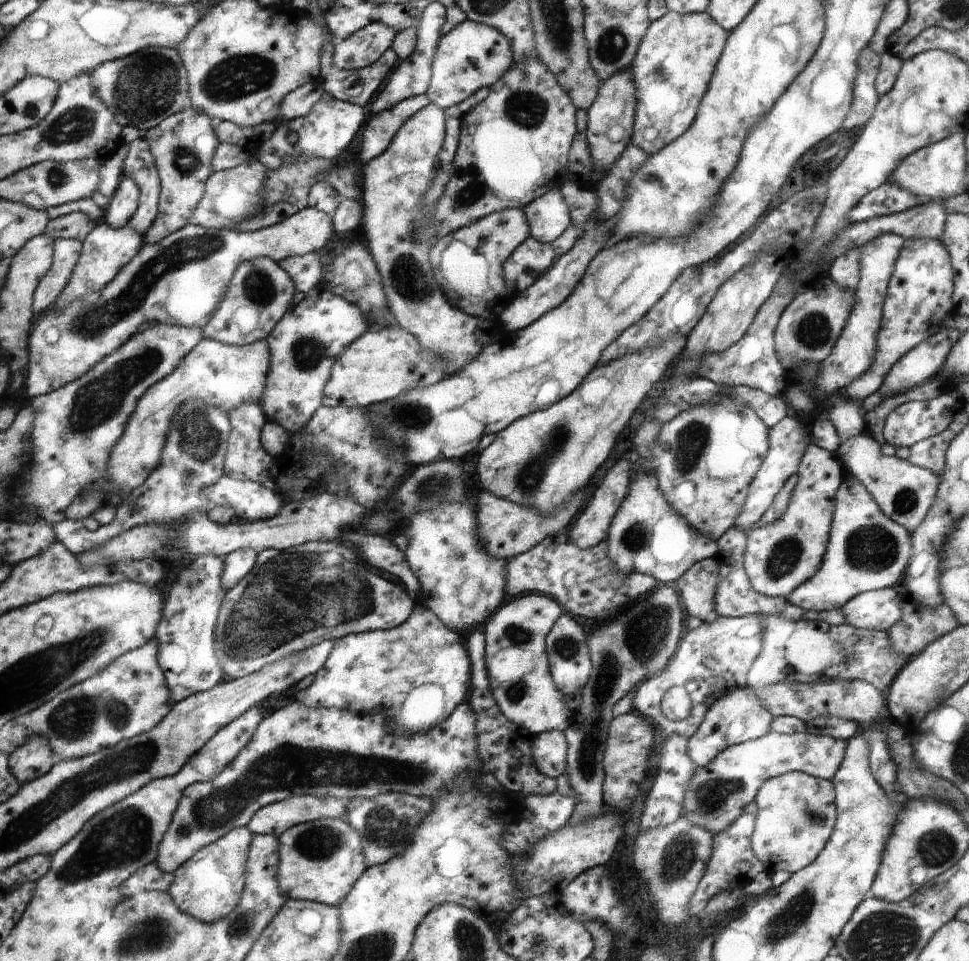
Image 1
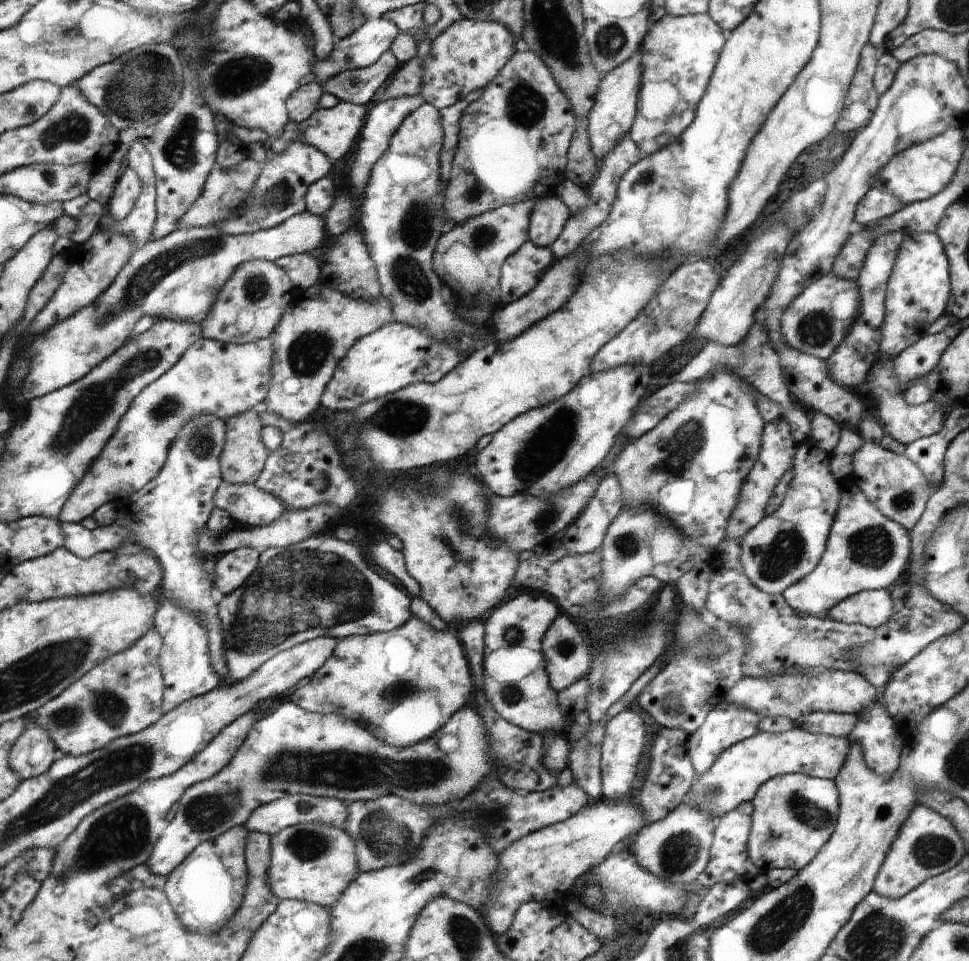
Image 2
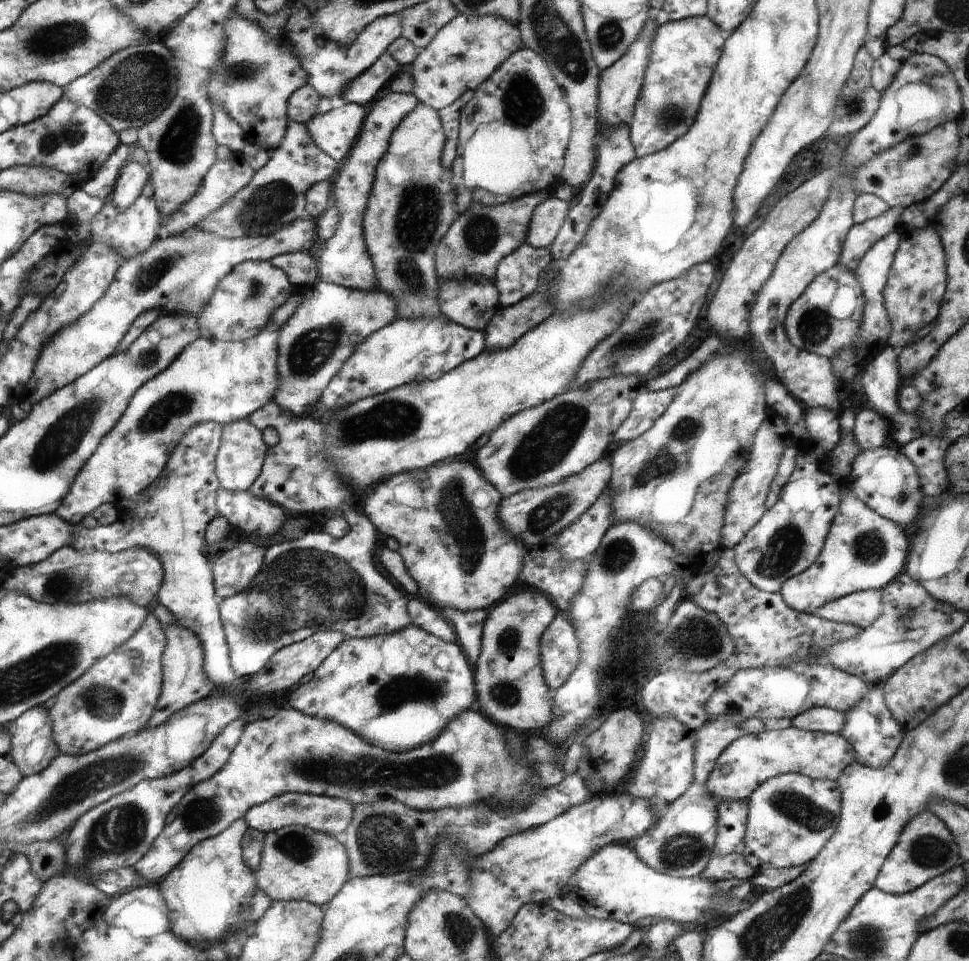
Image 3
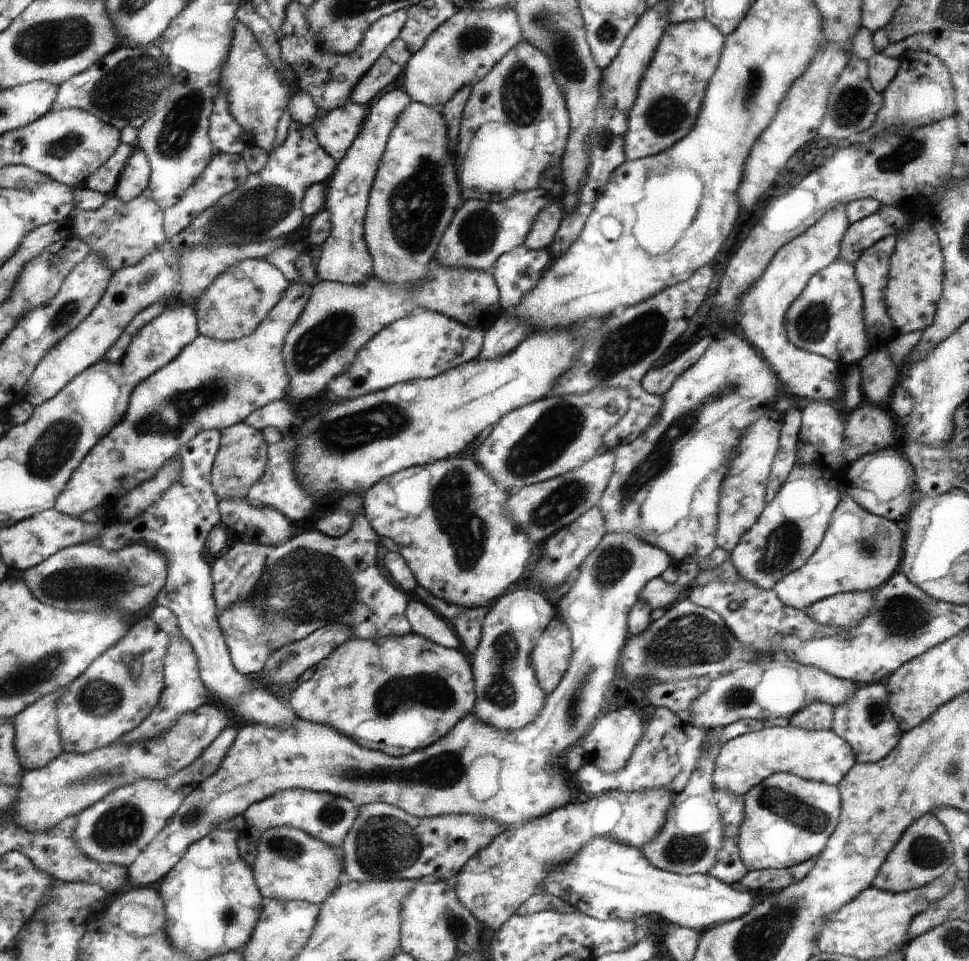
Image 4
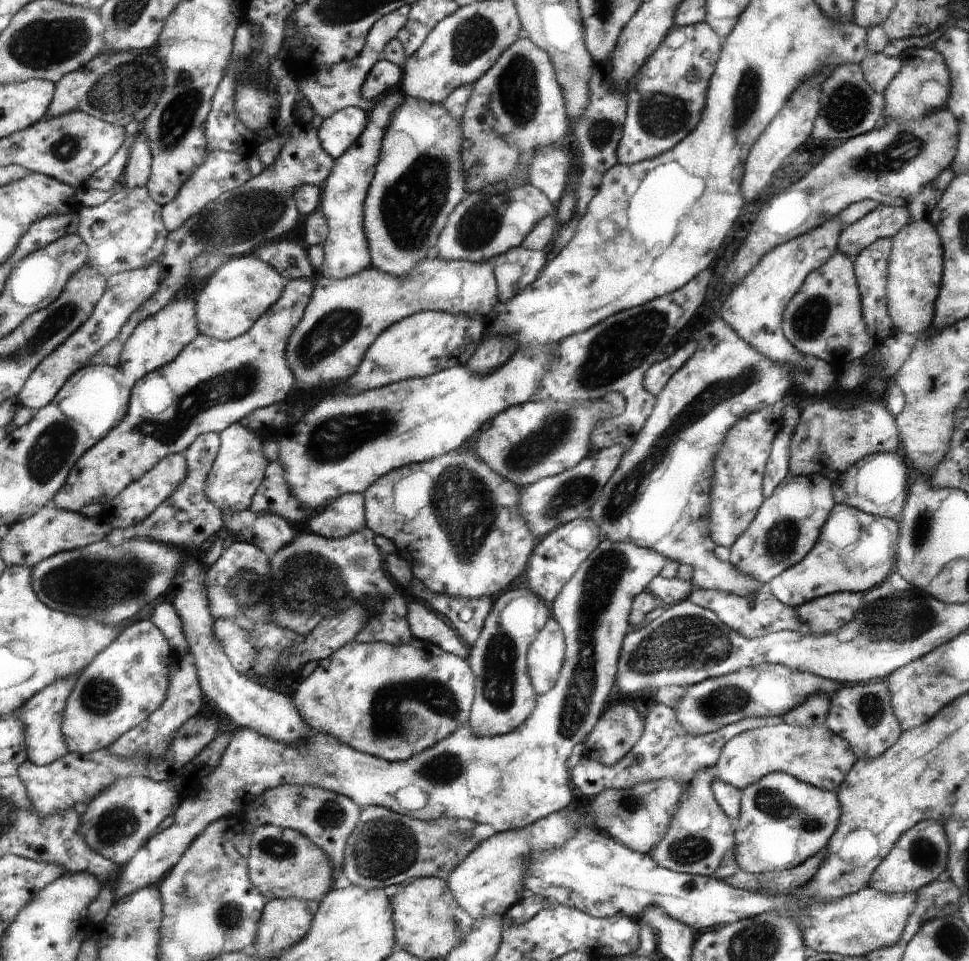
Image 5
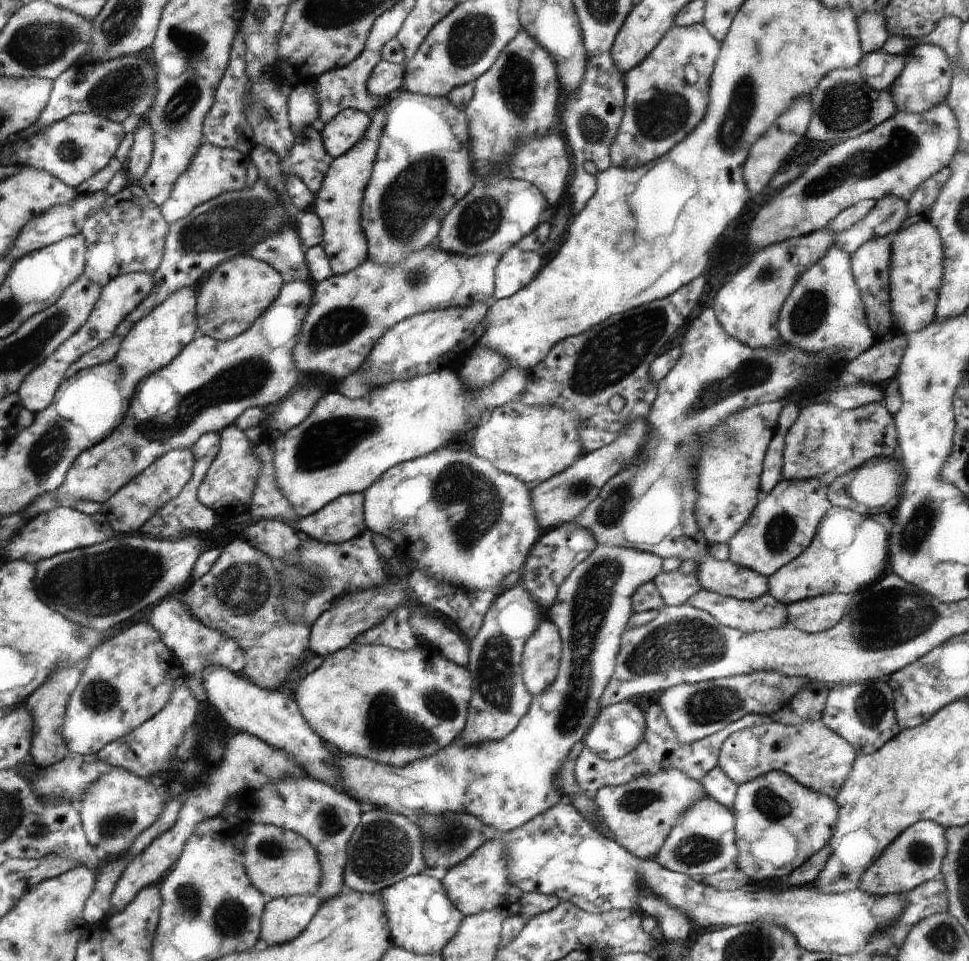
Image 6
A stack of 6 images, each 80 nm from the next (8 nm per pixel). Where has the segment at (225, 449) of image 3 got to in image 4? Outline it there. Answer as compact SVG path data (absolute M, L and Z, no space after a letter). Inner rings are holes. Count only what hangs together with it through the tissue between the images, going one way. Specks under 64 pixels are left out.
M245 422L222 429L222 454L218 454L218 466L214 469L213 489L218 490L218 498L246 498L251 484L261 477L267 465L267 442L262 431Z

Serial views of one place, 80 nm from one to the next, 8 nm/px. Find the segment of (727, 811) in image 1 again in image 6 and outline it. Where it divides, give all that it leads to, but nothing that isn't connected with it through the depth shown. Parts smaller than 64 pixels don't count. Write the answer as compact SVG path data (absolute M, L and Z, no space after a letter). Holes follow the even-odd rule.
M822 720L806 721L796 726L772 721L730 734L721 746L719 767L738 787L770 771L780 771L810 787L810 790L835 799L856 757L854 747L830 730Z

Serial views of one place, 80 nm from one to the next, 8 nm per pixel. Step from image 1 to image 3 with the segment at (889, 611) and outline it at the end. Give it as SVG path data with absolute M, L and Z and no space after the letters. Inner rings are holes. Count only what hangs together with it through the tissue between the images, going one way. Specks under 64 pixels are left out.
M882 589L858 591L845 597L828 601L816 610L818 618L851 624L865 629L881 614L883 609Z

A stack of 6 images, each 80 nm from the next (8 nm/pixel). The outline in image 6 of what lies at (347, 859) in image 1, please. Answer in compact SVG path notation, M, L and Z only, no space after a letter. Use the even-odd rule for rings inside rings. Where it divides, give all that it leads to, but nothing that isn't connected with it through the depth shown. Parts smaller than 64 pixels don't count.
M254 823L245 838L242 852L249 878L268 900L294 895L318 896L322 876L320 854L309 839L296 831Z

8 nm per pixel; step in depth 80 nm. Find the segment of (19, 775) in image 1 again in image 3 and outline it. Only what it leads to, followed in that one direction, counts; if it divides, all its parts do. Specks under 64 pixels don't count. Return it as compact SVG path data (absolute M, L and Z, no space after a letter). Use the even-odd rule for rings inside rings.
M48 705L34 707L12 722L11 753L23 776L41 773L61 751L53 738Z

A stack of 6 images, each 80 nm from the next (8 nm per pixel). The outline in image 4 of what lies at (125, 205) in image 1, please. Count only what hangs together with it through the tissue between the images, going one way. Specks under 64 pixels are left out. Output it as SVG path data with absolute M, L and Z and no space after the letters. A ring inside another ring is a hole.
M139 149L131 154L126 168L118 179L114 196L123 203L140 197L149 186L152 177L152 166L147 154Z

